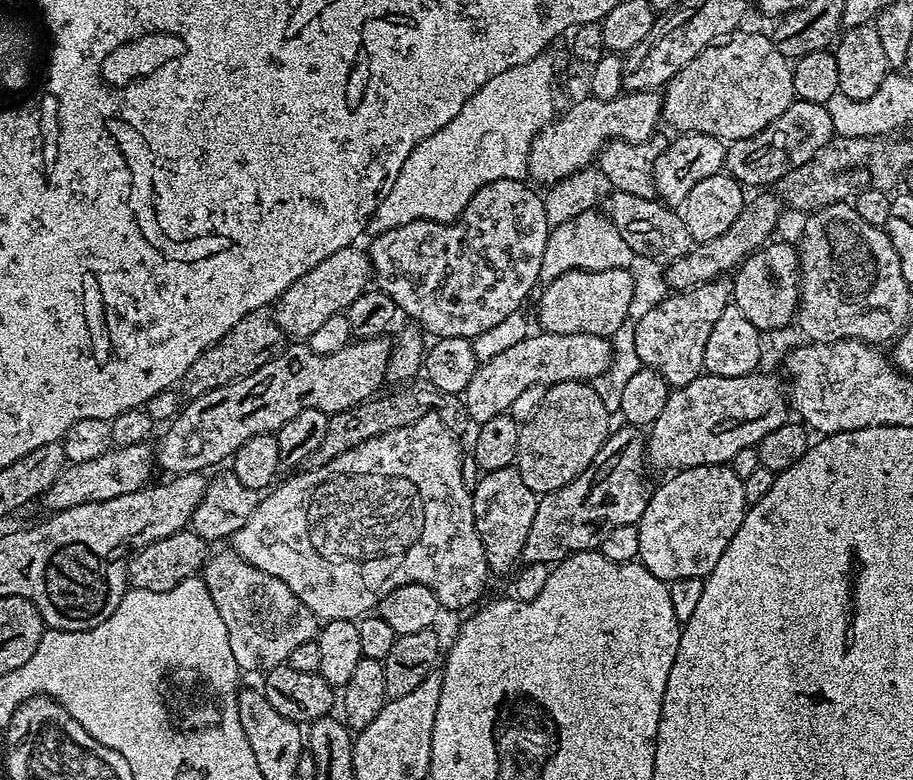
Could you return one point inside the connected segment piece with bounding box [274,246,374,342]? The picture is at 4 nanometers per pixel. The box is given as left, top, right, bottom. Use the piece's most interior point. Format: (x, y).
(328, 289)

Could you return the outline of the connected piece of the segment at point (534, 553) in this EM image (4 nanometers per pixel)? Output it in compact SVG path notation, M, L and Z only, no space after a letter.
M623 426L617 430L609 431L606 442L602 446L602 450L598 450L598 454L594 454L594 462L582 474L578 474L578 478L574 478L574 482L570 482L566 486L562 486L556 492L543 493L536 501L536 513L534 514L534 522L530 526L530 534L526 538L526 546L524 547L523 559L529 564L534 562L542 562L549 566L555 566L561 560L566 559L568 556L574 555L575 552L591 552L594 548L594 536L592 540L592 524L604 524L626 526L627 524L639 524L642 514L648 505L648 497L650 495L650 487L648 488L648 480L644 477L644 462L646 466L646 436L639 427L636 426Z

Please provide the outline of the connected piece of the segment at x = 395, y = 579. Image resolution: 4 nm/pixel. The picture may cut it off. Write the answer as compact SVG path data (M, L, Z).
M439 415L423 416L410 426L402 426L393 432L370 438L364 444L344 452L340 456L325 459L321 468L312 468L309 472L300 472L289 478L285 484L277 483L267 493L268 497L261 499L256 505L254 514L238 530L234 537L234 551L246 562L281 579L294 594L309 607L321 621L355 620L359 621L365 614L371 613L379 605L390 590L398 590L398 586L407 584L424 584L436 595L441 609L468 608L471 609L476 599L484 592L484 579L489 579L486 554L482 550L482 538L478 538L476 519L472 509L472 494L470 488L464 484L462 466L464 456L460 452L460 444L452 437L452 432L440 421Z

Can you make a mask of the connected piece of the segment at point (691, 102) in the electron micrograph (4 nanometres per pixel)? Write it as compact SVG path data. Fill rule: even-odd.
M744 32L733 34L717 43L712 44L698 58L686 62L678 74L669 84L665 84L662 89L662 120L666 125L677 128L675 131L680 134L710 134L717 136L725 142L750 138L758 134L782 110L791 106L796 91L792 81L793 65L777 50L776 44L771 35L759 36L756 32Z

